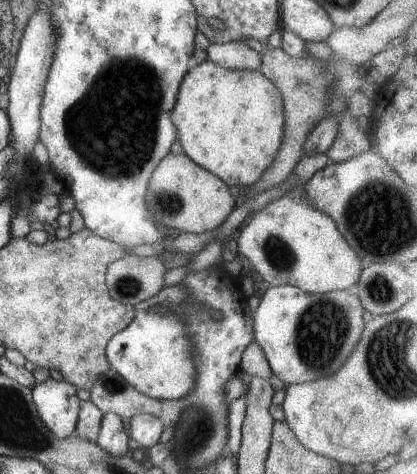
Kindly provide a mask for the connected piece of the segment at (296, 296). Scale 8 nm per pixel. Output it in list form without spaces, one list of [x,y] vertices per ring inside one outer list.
[[[290,285],[270,286],[252,311],[253,341],[259,346],[273,376],[284,386],[311,382],[333,374],[355,348],[363,330],[364,309],[355,294],[347,290],[333,290],[327,293],[310,294]]]

